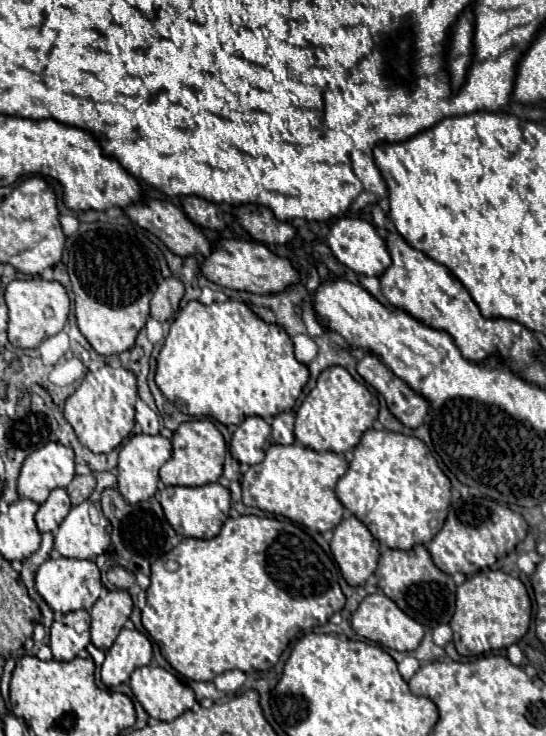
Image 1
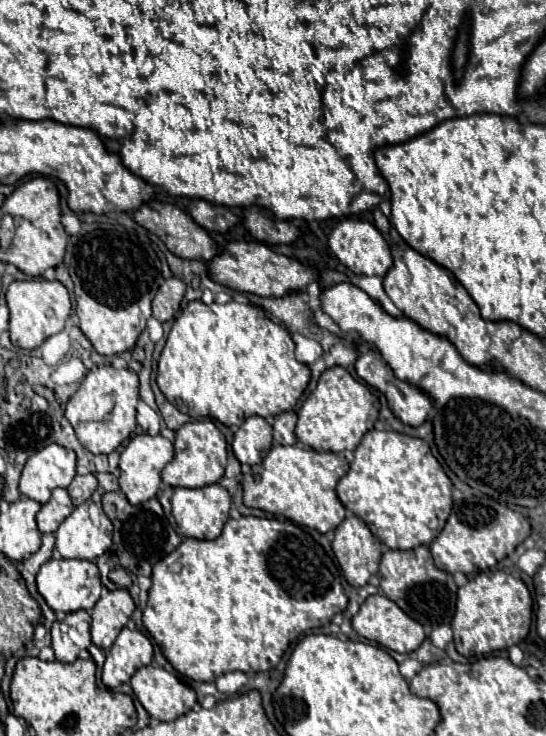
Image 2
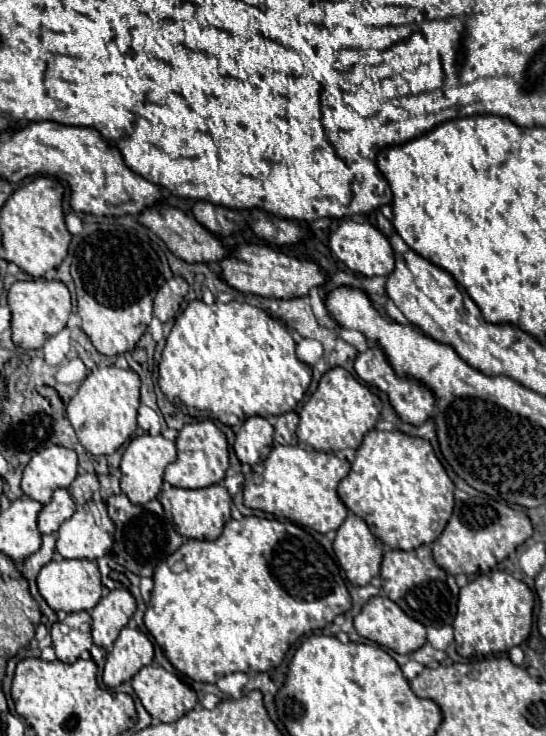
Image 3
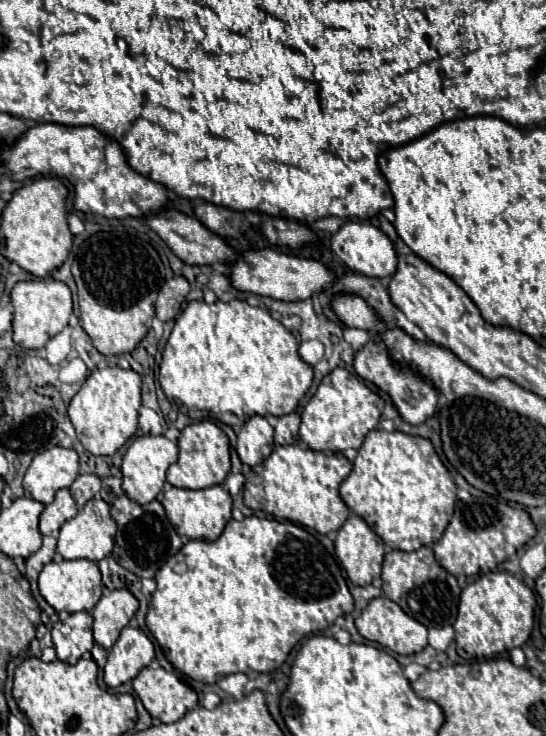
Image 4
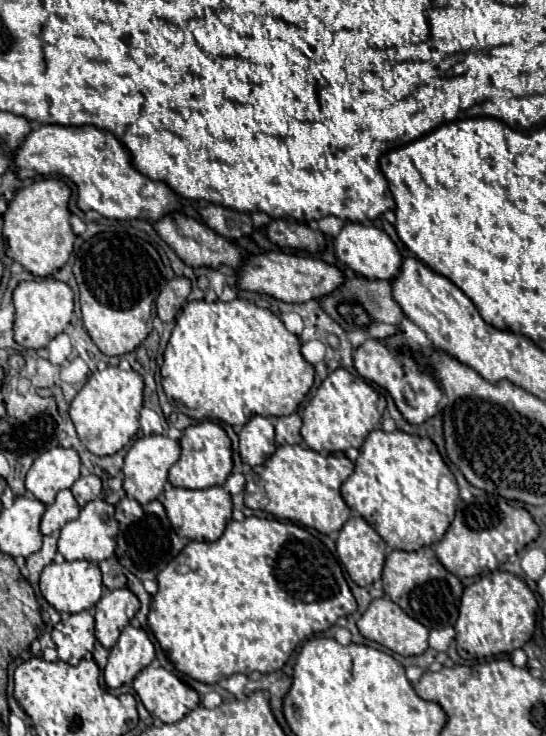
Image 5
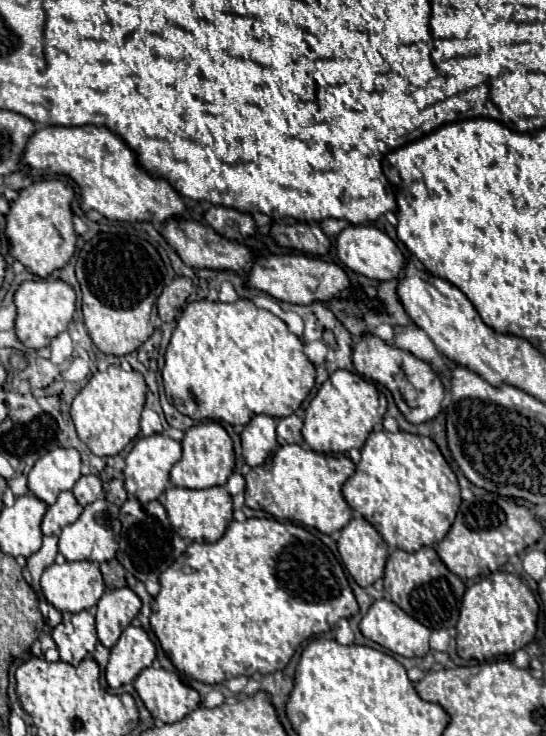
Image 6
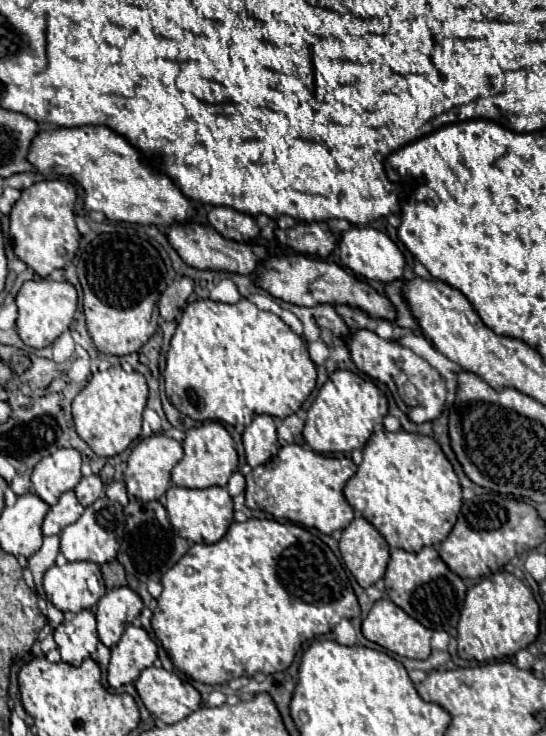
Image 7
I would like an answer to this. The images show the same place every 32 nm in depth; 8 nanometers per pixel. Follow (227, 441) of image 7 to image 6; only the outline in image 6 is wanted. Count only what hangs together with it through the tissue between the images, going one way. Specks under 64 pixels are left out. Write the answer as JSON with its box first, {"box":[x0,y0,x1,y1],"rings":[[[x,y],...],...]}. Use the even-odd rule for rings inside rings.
{"box":[170,422,234,488],"rings":[[[204,422],[192,426],[182,438],[182,458],[170,470],[170,482],[182,488],[212,488],[224,486],[228,476],[234,472],[234,448],[228,432],[218,422]]]}

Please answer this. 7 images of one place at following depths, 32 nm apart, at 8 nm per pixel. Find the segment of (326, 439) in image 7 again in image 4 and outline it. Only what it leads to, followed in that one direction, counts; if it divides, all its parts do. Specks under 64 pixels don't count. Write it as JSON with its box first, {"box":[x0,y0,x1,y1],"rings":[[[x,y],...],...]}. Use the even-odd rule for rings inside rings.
{"box":[300,368,384,452],"rings":[[[334,368],[322,378],[316,394],[300,414],[300,440],[312,450],[320,452],[342,452],[346,448],[358,450],[364,442],[364,436],[378,426],[382,408],[384,400],[376,392],[372,392],[358,376],[350,374],[344,368]]]}

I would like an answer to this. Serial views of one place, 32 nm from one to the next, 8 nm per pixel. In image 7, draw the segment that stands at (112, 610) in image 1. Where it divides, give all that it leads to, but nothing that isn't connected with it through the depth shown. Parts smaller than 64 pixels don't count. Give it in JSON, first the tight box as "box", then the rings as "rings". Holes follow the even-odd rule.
{"box":[96,586,142,648],"rings":[[[124,586],[106,592],[96,606],[100,642],[112,648],[120,640],[126,626],[130,626],[132,620],[140,614],[140,610],[142,610],[142,600],[134,590]]]}

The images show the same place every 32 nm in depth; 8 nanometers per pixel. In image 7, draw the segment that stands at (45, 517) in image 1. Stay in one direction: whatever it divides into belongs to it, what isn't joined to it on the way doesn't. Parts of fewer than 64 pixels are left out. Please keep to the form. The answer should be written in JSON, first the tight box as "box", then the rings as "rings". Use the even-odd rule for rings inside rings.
{"box":[42,492,84,536],"rings":[[[64,492],[60,496],[60,500],[54,506],[50,506],[50,510],[42,522],[44,536],[60,534],[68,524],[76,522],[82,512],[84,512],[84,506],[76,500],[76,496],[72,492]]]}

